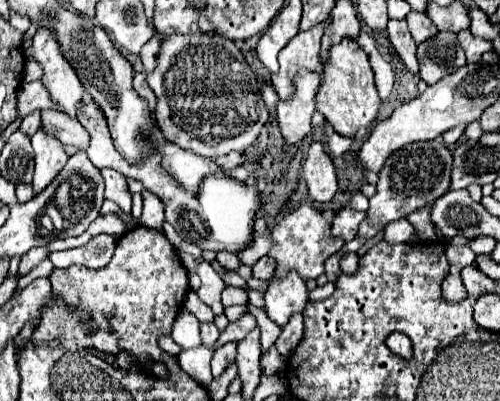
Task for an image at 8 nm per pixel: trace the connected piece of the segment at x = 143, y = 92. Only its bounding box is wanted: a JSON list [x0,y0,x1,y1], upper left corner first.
[134,71,156,111]

